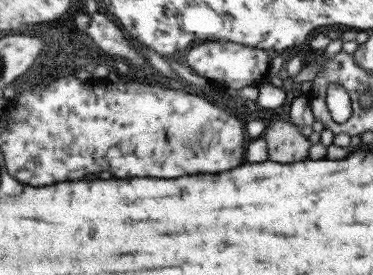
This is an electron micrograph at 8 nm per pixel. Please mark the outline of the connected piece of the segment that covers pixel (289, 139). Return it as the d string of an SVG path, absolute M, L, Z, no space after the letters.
M273 122L261 136L267 140L269 158L275 162L297 162L307 158L311 142L305 137L300 127L291 122Z

